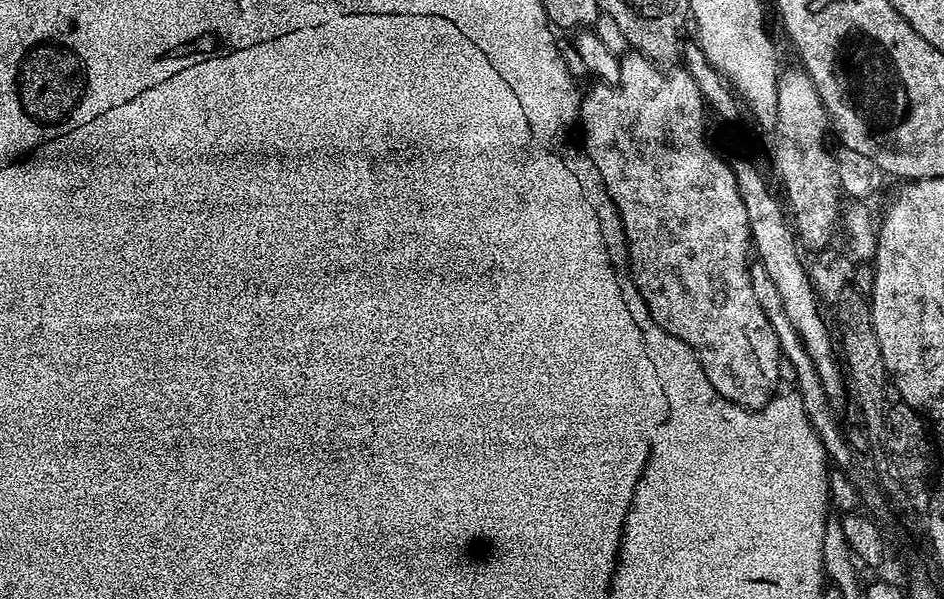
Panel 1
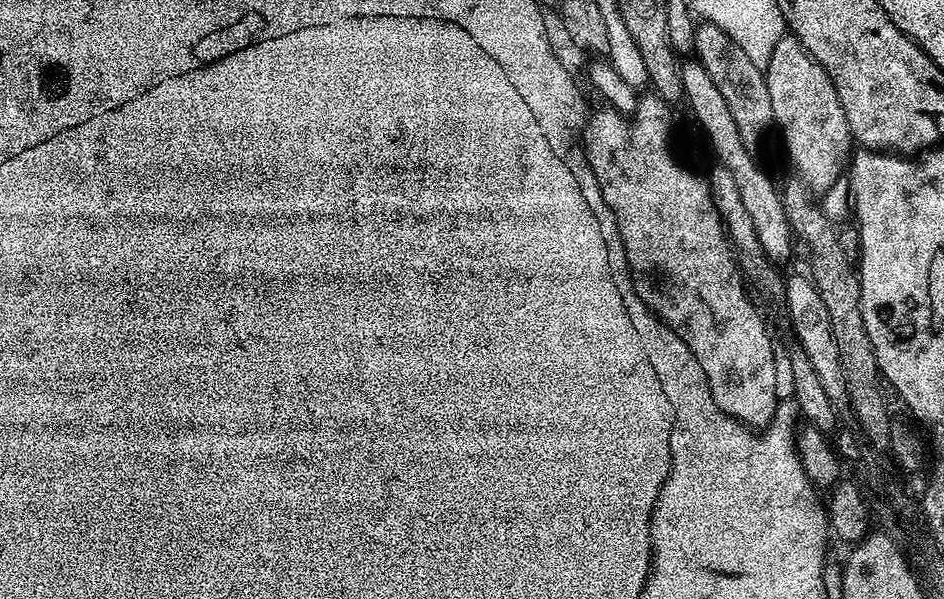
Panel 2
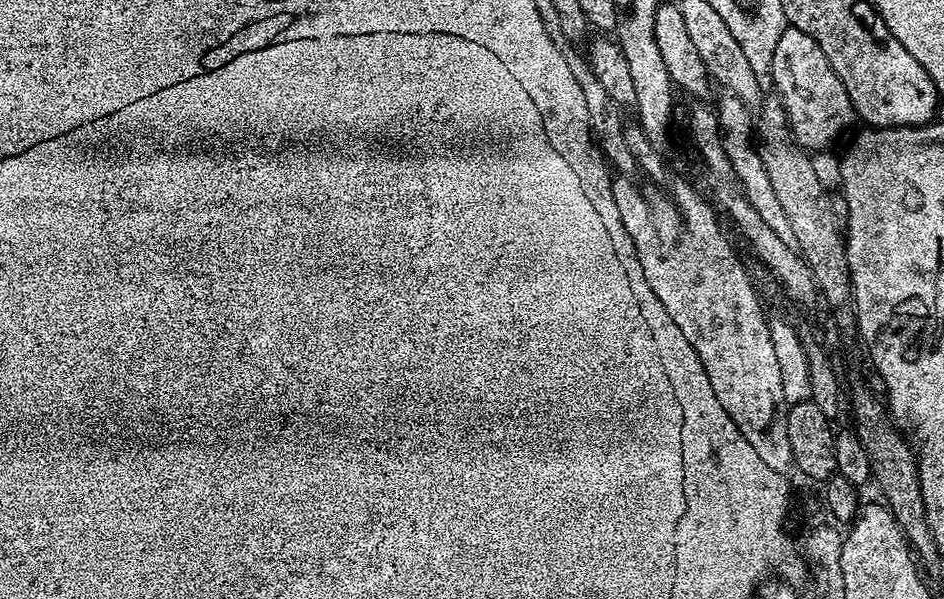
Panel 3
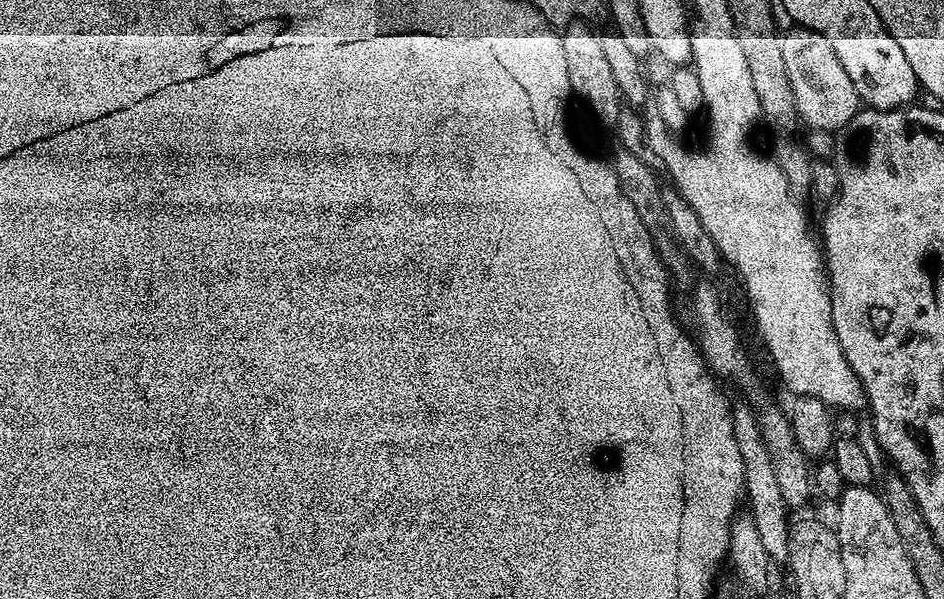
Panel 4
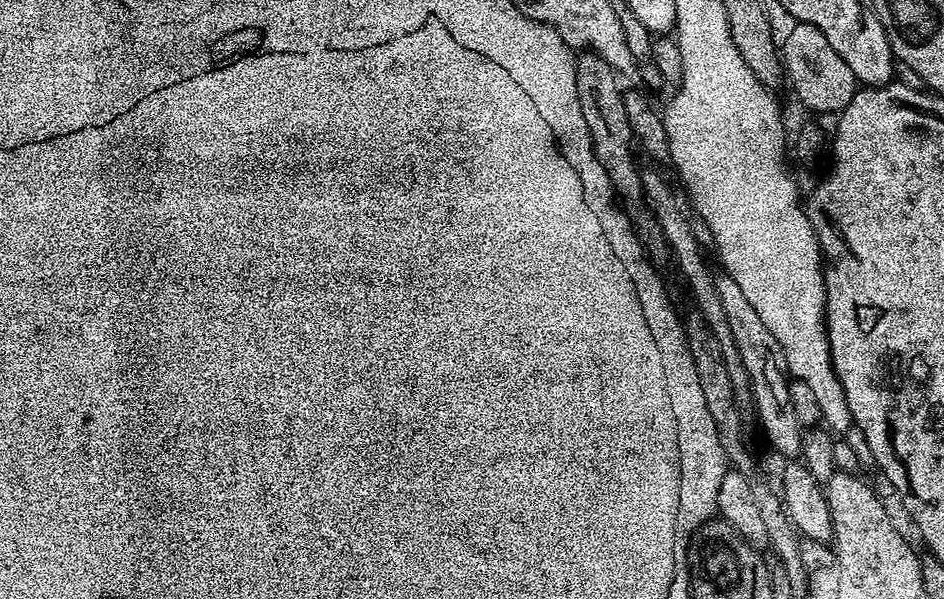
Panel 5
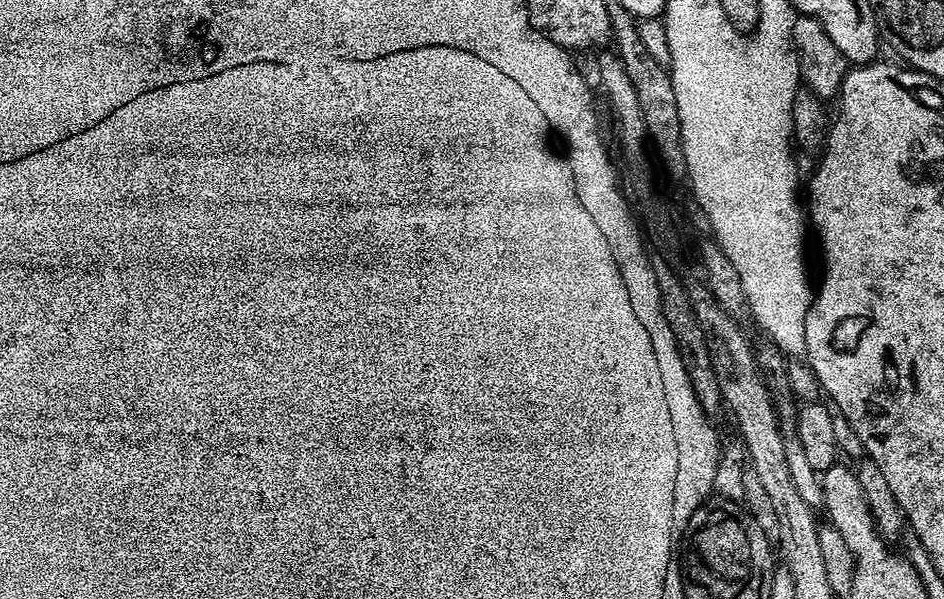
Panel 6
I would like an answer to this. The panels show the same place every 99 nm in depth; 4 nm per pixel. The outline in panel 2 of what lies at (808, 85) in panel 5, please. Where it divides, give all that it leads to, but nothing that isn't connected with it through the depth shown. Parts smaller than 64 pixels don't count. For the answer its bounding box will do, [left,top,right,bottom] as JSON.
[764,34,854,194]

